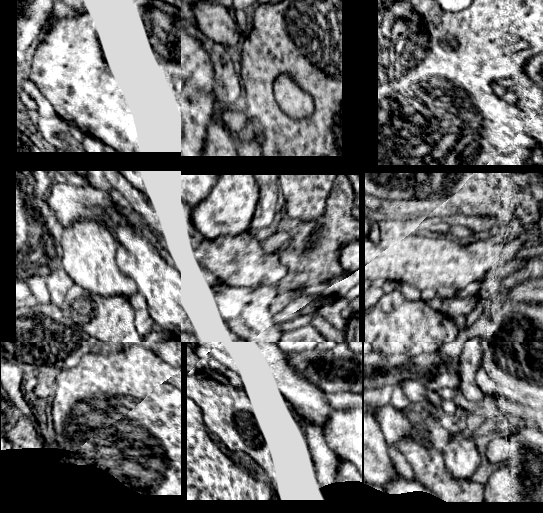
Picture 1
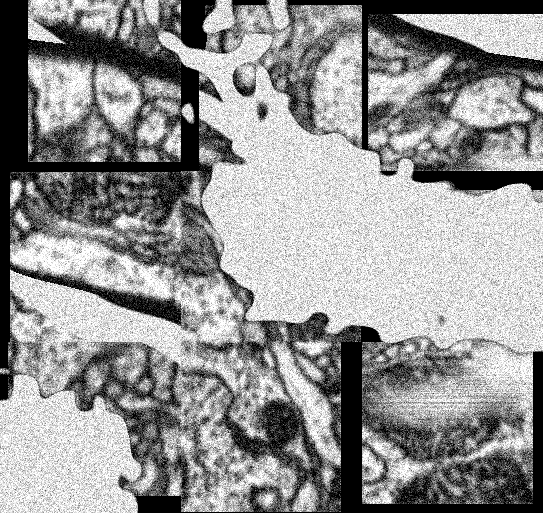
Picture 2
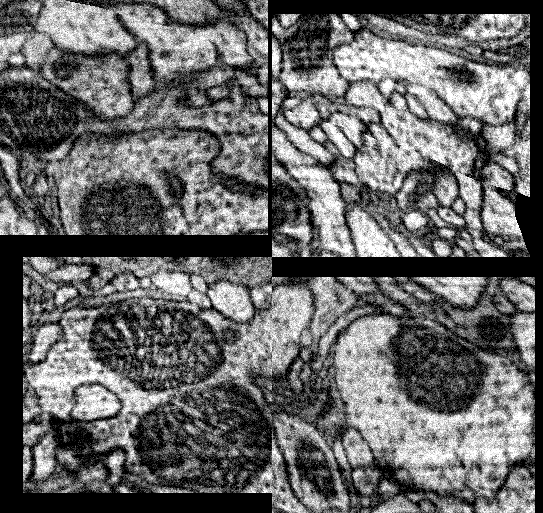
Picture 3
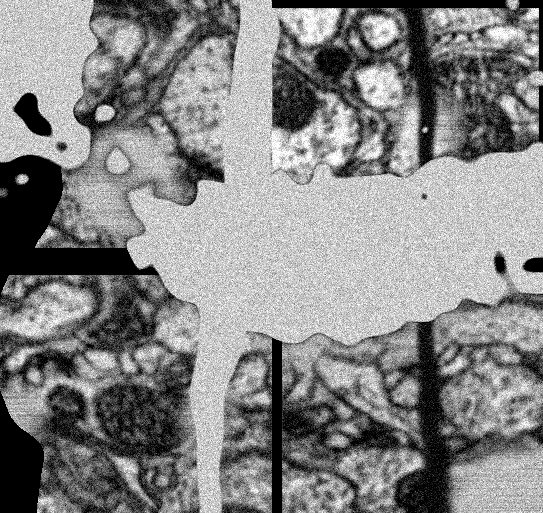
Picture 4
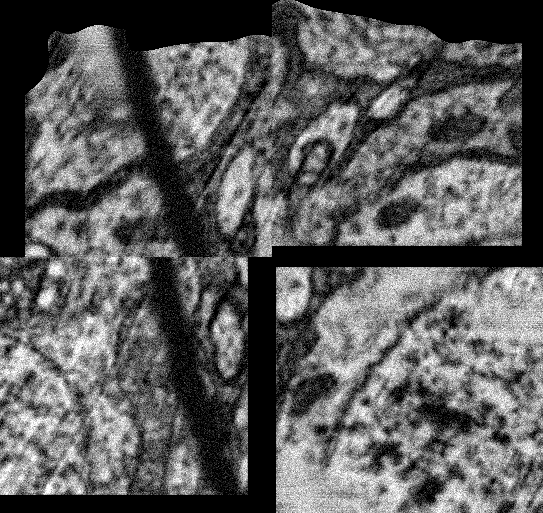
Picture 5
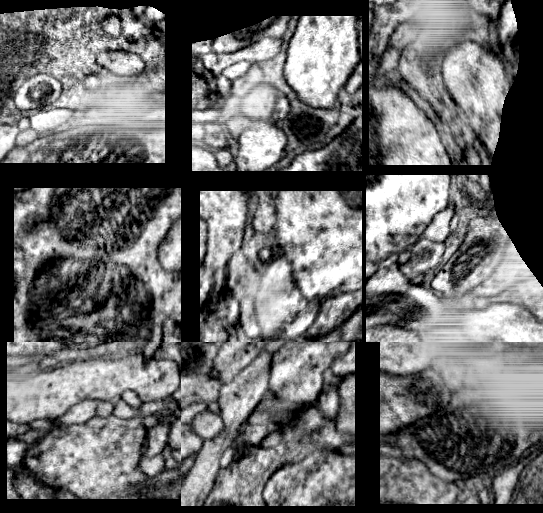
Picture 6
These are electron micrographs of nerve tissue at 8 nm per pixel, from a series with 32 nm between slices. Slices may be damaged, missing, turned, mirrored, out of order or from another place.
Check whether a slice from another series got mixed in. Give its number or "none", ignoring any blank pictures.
5

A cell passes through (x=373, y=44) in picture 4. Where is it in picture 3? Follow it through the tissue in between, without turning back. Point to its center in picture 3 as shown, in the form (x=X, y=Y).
(x=525, y=298)

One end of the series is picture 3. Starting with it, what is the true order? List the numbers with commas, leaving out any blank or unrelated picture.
3, 2, 6, 4, 1

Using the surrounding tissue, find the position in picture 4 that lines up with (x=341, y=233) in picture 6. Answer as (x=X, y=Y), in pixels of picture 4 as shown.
(x=298, y=156)

